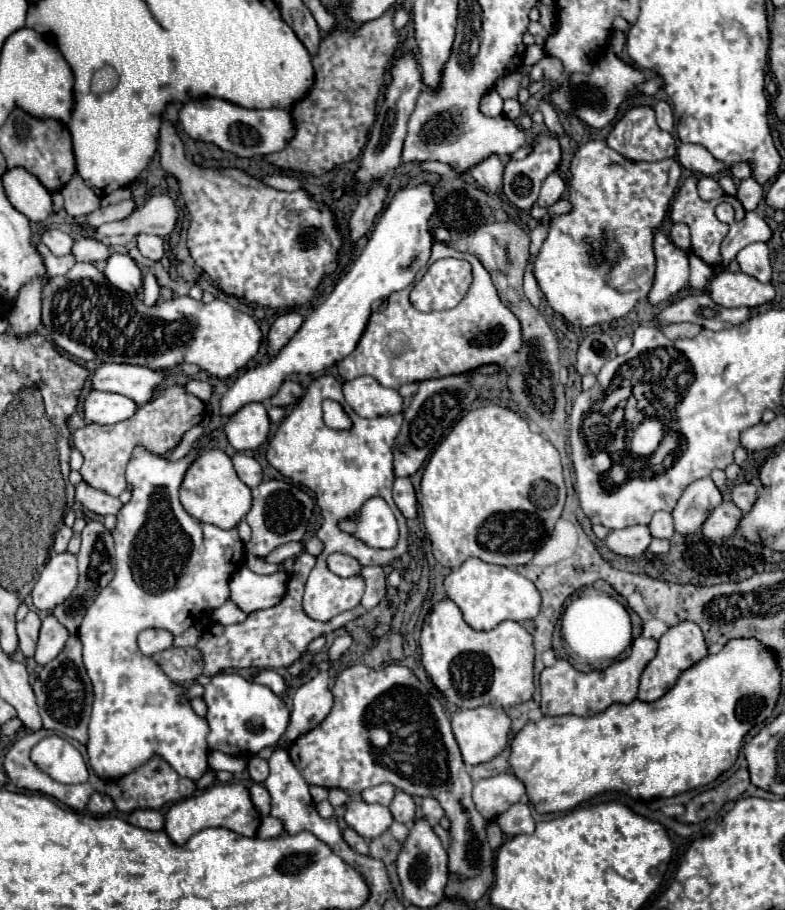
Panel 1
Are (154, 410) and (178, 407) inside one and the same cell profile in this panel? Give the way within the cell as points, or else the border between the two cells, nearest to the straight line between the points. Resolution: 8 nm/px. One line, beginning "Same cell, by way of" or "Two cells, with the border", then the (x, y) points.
Same cell, by way of (165, 407)

